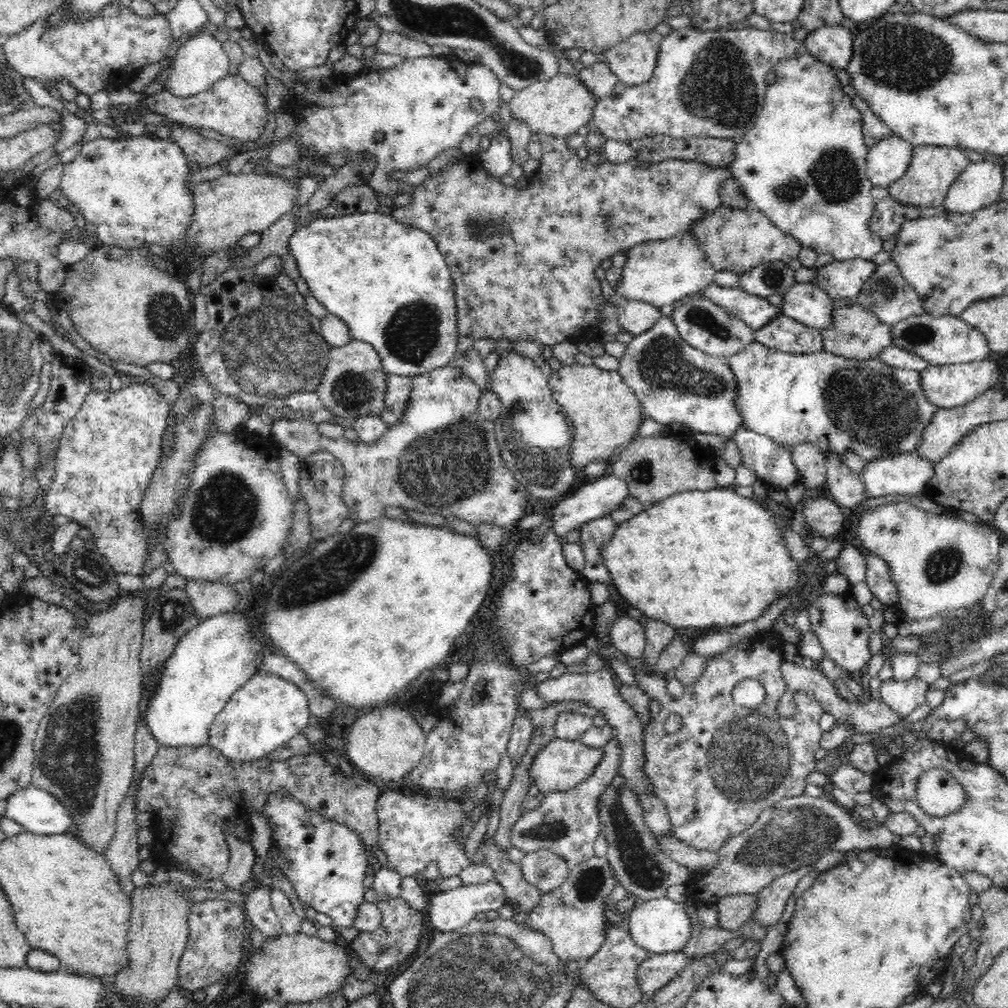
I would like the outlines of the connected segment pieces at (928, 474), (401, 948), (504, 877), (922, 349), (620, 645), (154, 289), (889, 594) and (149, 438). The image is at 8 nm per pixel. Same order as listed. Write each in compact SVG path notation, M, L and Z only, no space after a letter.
M914 451L865 461L860 475L866 496L878 498L887 494L924 494L933 474L933 463Z
M396 896L394 898L386 898L386 900L379 900L377 902L379 909L382 913L382 924L378 930L374 932L362 932L359 931L356 938L350 942L350 950L357 958L364 963L367 968L371 968L372 974L377 976L386 968L397 966L400 961L405 961L409 954L412 954L418 946L418 940L420 940L422 934L422 925L426 923L426 915L422 912L412 908L402 897Z
M492 841L485 844L479 844L479 859L491 865L494 873L494 879L503 888L505 905L508 908L520 912L520 914L529 914L533 908L538 906L543 892L536 886L526 882L523 877L521 865L514 864L508 859L508 852L500 851Z
M919 314L918 316L903 318L891 325L891 344L903 348L907 352L916 354L930 365L966 364L978 360L988 359L991 350L983 334L959 316L932 316Z
M626 614L620 615L609 626L611 645L623 655L632 659L642 658L646 650L645 627L629 618Z
M106 245L95 246L83 260L67 266L65 273L65 281L62 283L61 288L55 292L56 300L64 300L64 302L56 302L56 307L64 308L63 310L66 311L70 320L72 320L76 332L78 332L78 334L80 334L80 336L88 342L92 348L102 354L106 354L106 356L109 356L116 362L125 362L136 366L147 366L147 364L152 364L152 362L171 363L172 361L182 364L182 362L188 362L188 360L192 362L192 365L196 365L197 360L194 354L193 345L196 340L198 340L198 335L196 334L196 327L194 326L194 297L190 294L188 285L178 280L172 269L164 271L159 270L154 266L151 255L148 255L147 248L120 248L117 246Z
M865 552L866 561L866 585L870 588L870 593L877 598L883 606L896 604L900 593L896 585L892 582L890 571L885 560L870 552Z
M136 382L124 386L119 391L112 391L110 388L100 392L92 390L88 394L88 398L84 400L82 408L76 412L76 416L64 426L62 438L55 456L55 473L49 486L49 491L42 498L42 510L44 510L48 518L62 514L62 516L68 516L68 518L76 521L81 527L88 528L93 533L93 536L95 536L96 550L110 563L110 566L117 574L139 575L145 565L148 547L147 531L142 529L142 523L140 523L140 519L142 518L140 505L148 484L152 480L152 474L154 474L158 467L158 460L163 450L162 437L170 410L171 406L162 393L159 393L152 385Z

